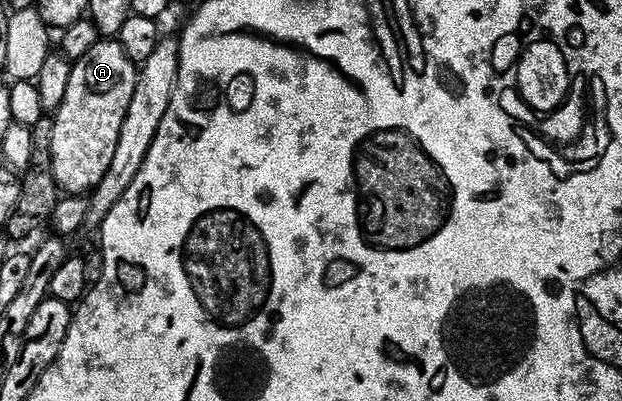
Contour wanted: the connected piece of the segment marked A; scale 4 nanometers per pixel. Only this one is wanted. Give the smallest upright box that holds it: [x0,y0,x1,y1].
[51,39,137,195]

